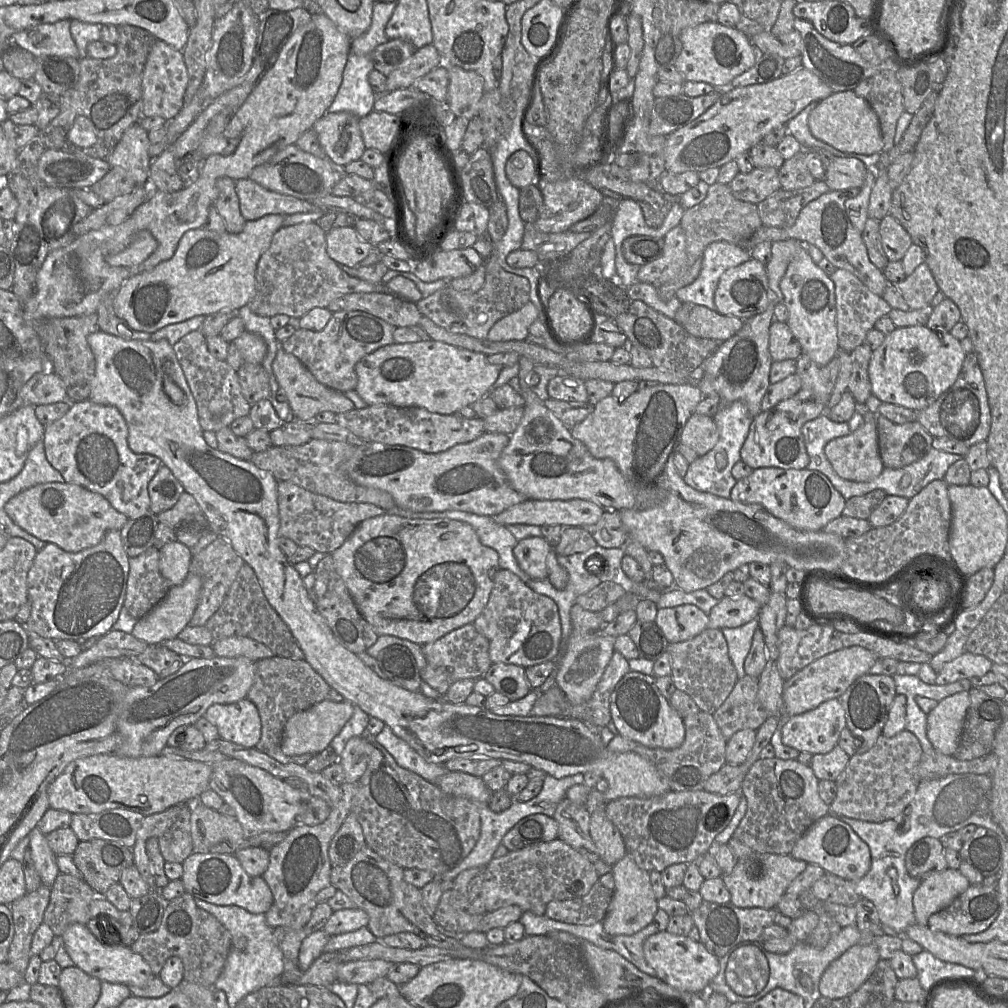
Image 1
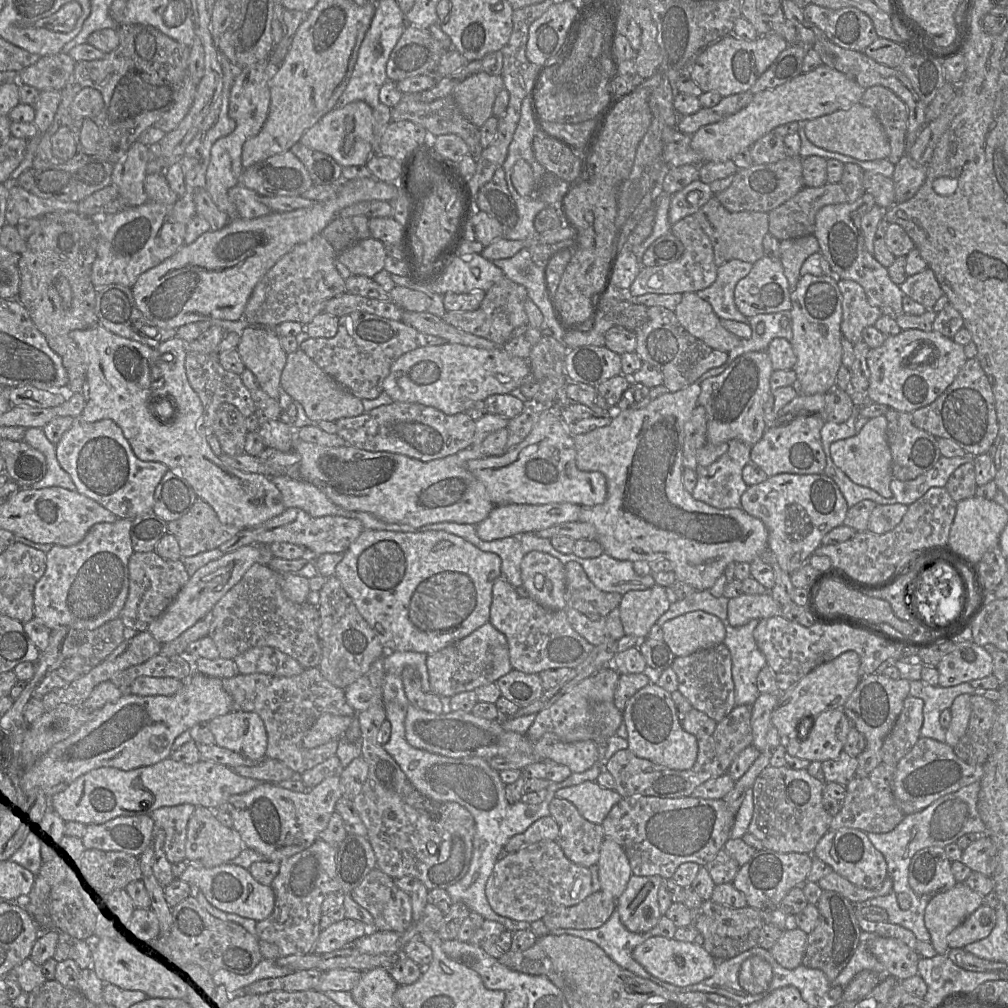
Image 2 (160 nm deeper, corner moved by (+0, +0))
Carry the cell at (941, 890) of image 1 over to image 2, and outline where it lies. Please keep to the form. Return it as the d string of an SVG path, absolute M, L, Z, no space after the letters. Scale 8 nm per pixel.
M957 883L952 889L933 895L925 908L924 922L931 944L939 955L950 949L947 936L984 903L984 896Z

